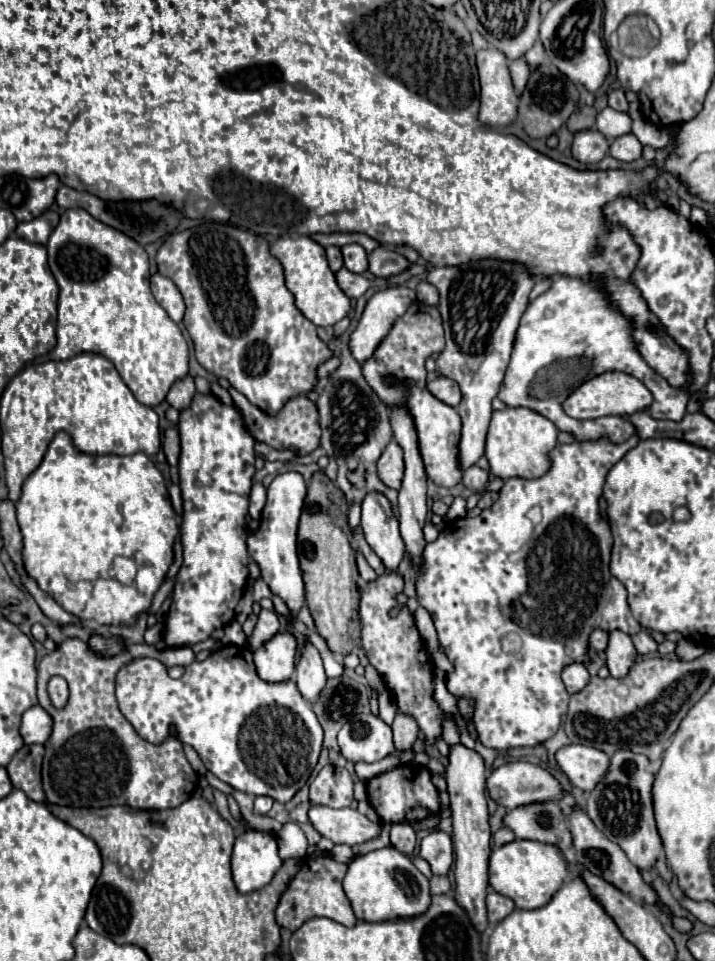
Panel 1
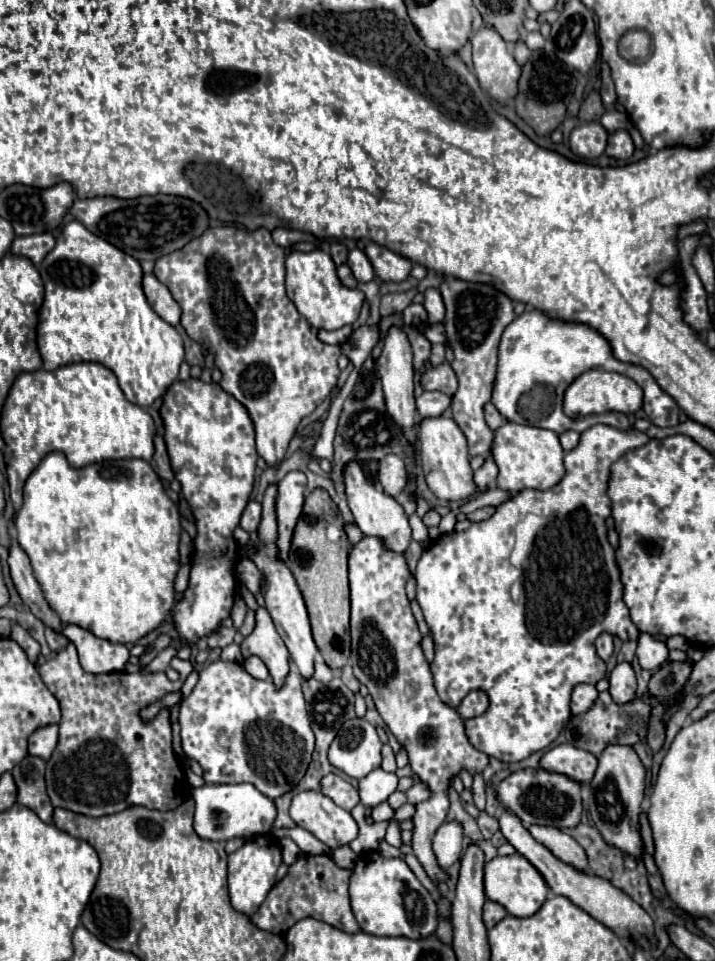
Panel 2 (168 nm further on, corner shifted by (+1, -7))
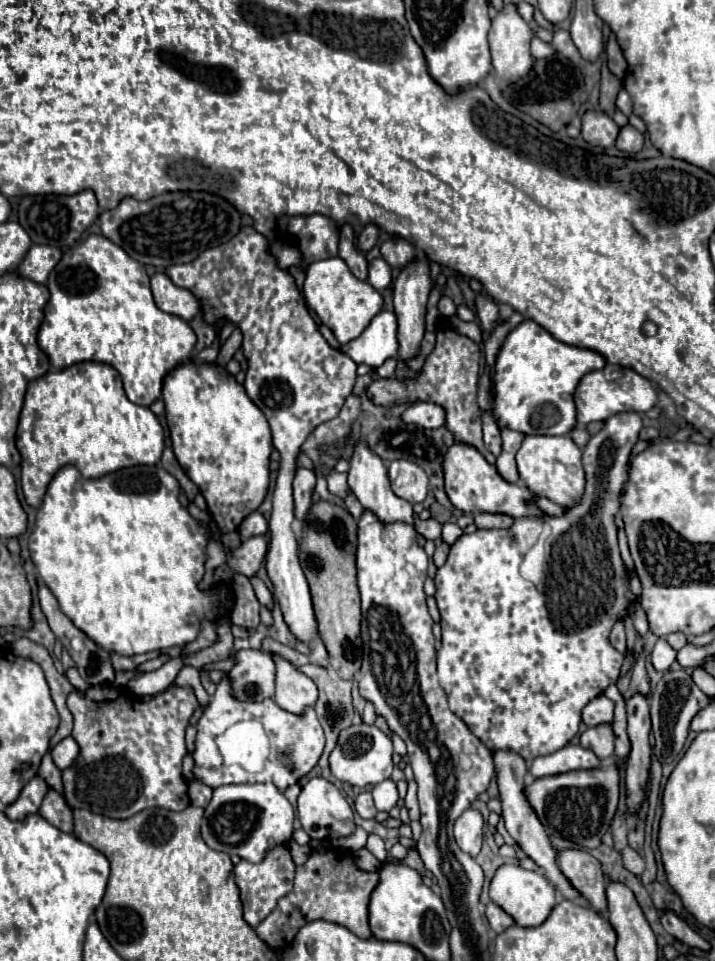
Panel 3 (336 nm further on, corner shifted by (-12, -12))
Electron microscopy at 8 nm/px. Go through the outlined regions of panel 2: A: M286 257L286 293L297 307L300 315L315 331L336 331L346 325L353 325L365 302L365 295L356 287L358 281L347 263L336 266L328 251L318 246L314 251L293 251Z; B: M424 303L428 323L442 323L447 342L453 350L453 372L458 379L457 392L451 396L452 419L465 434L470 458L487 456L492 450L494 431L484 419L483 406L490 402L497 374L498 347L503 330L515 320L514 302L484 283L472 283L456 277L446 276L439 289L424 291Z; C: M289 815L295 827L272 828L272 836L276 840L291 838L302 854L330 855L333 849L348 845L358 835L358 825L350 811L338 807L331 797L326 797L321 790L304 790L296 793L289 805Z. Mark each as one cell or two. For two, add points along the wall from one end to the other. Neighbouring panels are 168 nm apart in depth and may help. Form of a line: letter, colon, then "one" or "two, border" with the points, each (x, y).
A: two, border (338, 266), (336, 268), (338, 279), (347, 287), (355, 288)
B: two, border (439, 289), (445, 309), (442, 322)
C: two, border (296, 826), (308, 830), (332, 849)

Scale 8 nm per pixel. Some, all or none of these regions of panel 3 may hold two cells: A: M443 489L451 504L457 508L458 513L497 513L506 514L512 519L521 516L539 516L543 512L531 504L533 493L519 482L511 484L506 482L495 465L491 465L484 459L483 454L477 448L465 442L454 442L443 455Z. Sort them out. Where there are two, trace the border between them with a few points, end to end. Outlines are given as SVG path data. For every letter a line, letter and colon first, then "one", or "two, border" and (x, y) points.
A: one

